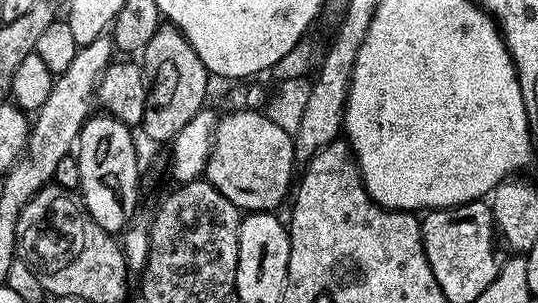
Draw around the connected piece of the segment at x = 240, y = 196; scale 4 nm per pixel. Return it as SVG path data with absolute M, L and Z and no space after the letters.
M236 108L228 112L218 118L205 180L240 211L266 213L278 210L278 205L288 200L297 177L293 137L258 108Z

